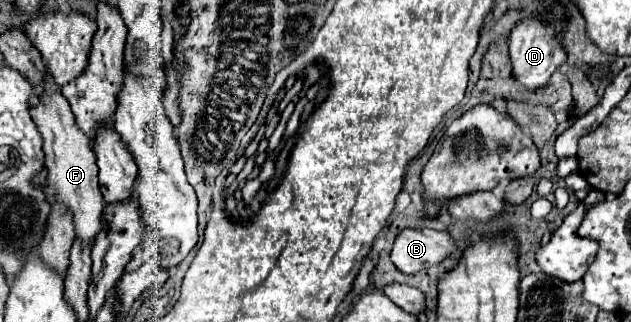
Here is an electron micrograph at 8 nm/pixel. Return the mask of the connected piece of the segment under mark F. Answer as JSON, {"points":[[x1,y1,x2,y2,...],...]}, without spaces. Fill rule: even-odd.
{"points":[[48,72,44,74,42,88,44,92,40,96,32,96,30,116,36,122,44,140,48,184,56,190,56,196,60,198,60,202,64,202,72,210,76,236,84,242,94,242,94,236,102,228,104,200,98,188,98,166,96,166,96,154,92,150,92,142,78,128,68,100,62,96,60,86,52,82,52,76]]}

